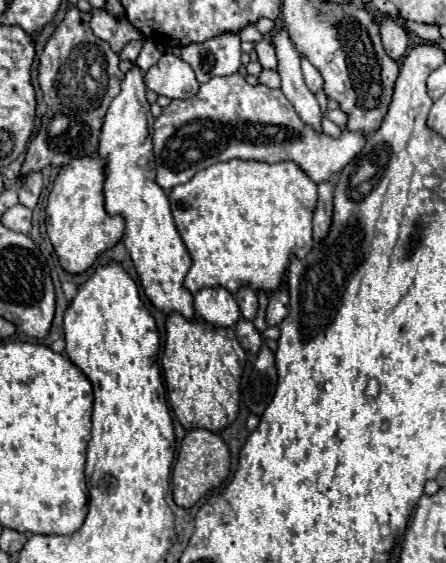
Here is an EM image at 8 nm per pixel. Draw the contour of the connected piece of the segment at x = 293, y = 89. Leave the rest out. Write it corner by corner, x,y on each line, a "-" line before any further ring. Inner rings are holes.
282,27
274,37
272,45
278,55
278,75
282,79
282,93
288,97
288,101
294,105
296,113
304,123
308,123
314,129
320,129
320,107
316,97
308,91
302,71
300,71
300,53
296,51
294,43
288,37
286,27

